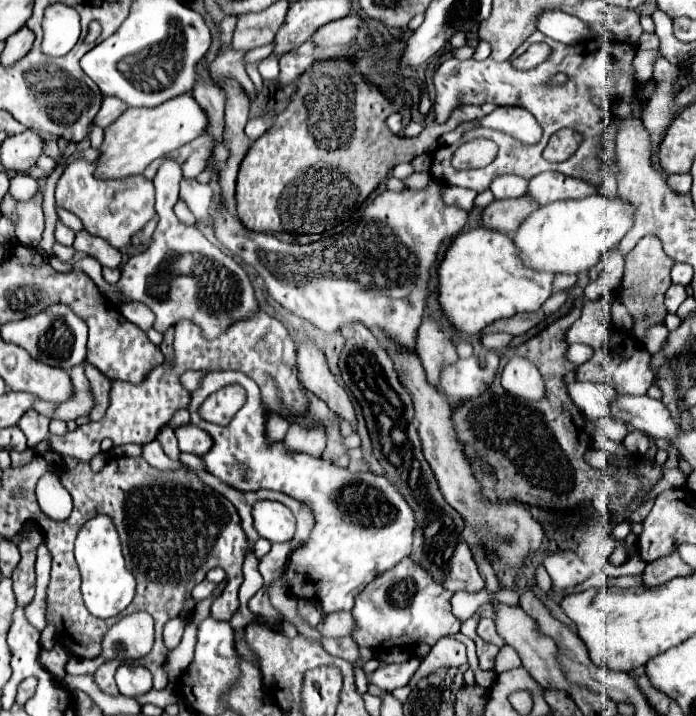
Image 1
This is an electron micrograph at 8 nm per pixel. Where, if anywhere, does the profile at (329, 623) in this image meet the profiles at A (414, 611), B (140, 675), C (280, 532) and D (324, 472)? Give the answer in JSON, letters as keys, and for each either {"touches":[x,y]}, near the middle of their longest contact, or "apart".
{"A":{"touches":[354,623]},"B":"apart","C":"apart","D":{"touches":[337,611]}}

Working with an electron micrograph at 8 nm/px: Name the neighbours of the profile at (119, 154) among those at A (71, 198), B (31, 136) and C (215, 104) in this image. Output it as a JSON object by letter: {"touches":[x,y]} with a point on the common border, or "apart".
{"A":{"touches":[111,178]},"B":"apart","C":{"touches":[202,110]}}

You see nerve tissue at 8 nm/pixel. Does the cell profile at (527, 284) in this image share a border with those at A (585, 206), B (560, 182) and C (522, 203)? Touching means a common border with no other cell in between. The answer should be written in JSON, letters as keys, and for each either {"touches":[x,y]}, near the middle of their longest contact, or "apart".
{"A":{"touches":[525,264]},"B":"apart","C":{"touches":[495,231]}}

